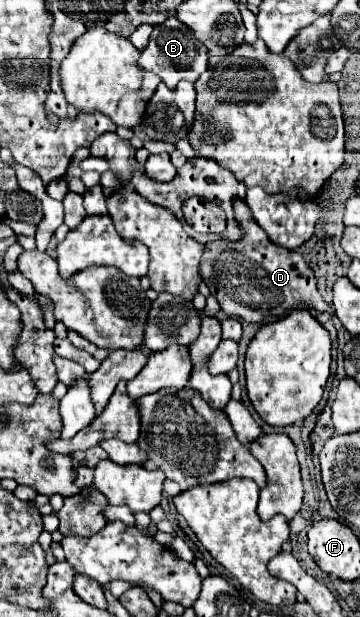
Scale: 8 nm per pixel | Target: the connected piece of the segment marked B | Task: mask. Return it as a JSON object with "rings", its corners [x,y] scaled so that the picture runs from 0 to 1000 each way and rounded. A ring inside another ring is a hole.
{"rings":[[[469,28],[458,37],[425,44],[414,73],[392,83],[386,109],[403,115],[425,115],[458,138],[486,141],[497,131],[547,131],[547,125],[575,112],[575,99],[581,83],[569,83],[569,73],[553,63],[542,63],[536,50],[525,50],[525,44],[514,44],[497,31]]]}

